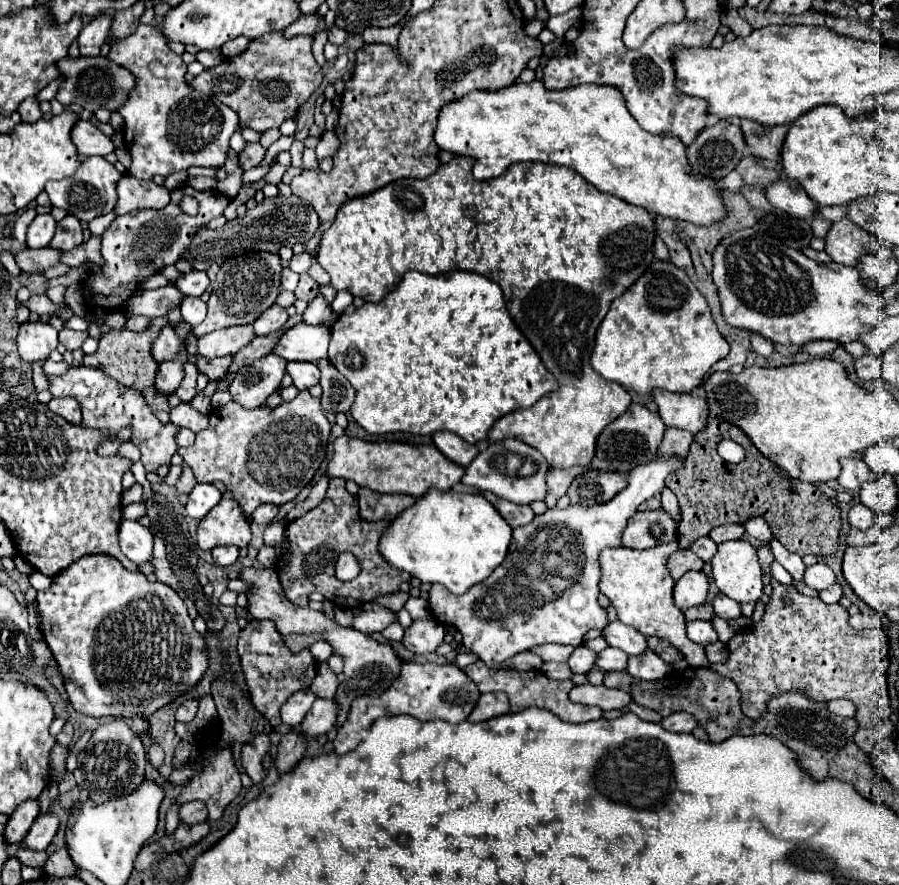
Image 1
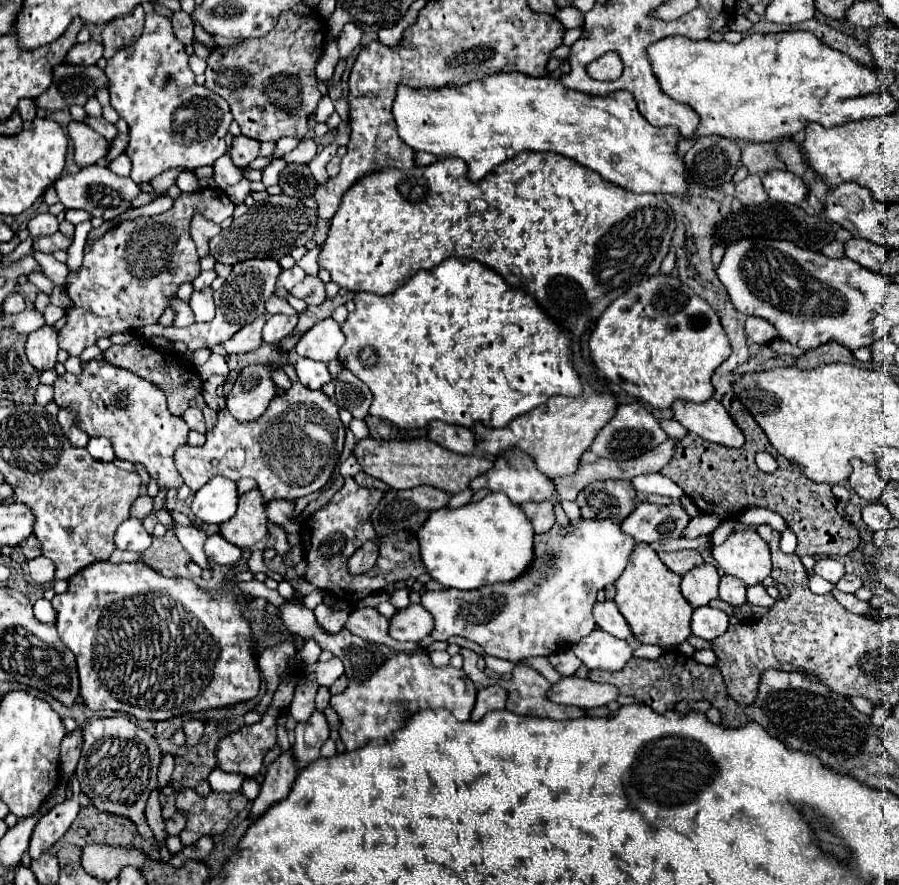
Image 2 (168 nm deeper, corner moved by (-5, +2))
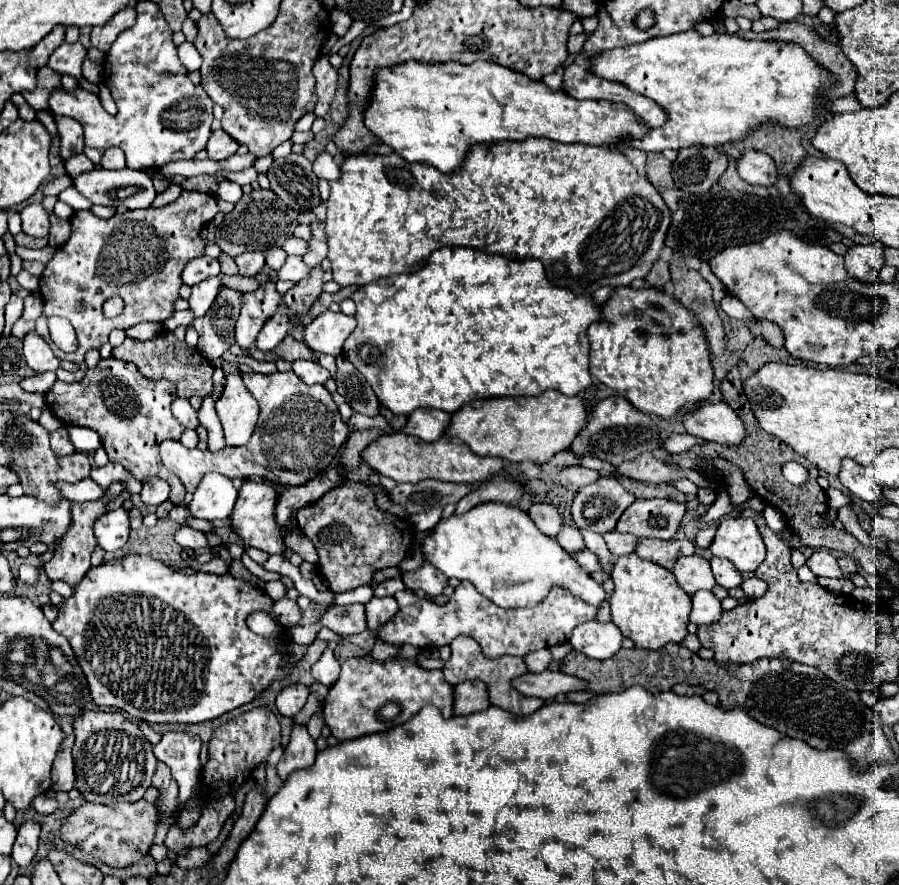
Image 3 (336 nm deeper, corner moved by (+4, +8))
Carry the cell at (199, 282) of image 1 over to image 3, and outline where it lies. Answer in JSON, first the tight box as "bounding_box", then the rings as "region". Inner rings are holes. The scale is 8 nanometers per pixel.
{"bounding_box":[182,257,220,285],"region":[[[196,257],[196,259],[190,259],[182,271],[182,281],[186,285],[196,285],[208,277],[216,277],[220,273],[220,263],[212,257]]]}

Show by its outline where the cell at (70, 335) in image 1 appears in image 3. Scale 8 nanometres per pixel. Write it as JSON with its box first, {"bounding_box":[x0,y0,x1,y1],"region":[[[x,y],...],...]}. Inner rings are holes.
{"bounding_box":[36,191,218,363],"region":[[[182,191],[182,195],[156,209],[118,211],[112,219],[100,219],[92,211],[76,211],[70,217],[72,235],[56,249],[54,257],[42,271],[40,297],[44,313],[36,321],[42,339],[52,341],[46,319],[56,315],[72,323],[78,337],[78,351],[64,353],[48,343],[58,359],[82,363],[90,349],[100,349],[112,329],[128,329],[142,321],[166,321],[174,313],[174,301],[180,297],[182,269],[186,261],[204,255],[204,239],[200,231],[218,213],[218,203],[210,193]],[[110,295],[124,299],[124,311],[114,319],[104,319],[102,305]]]}

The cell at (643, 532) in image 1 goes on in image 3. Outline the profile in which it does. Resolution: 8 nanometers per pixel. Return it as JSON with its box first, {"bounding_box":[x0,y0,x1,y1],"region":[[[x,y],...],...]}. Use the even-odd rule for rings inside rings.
{"bounding_box":[618,499,686,539],"region":[[[636,499],[618,519],[618,533],[632,533],[636,537],[656,537],[656,539],[672,539],[680,527],[680,521],[686,513],[682,503],[670,499]]]}

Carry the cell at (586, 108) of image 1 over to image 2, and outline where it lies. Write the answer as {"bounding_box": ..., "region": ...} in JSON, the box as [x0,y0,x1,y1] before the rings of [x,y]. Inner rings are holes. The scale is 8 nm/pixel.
{"bounding_box":[393,73,689,199],"region":[[[497,73],[467,85],[441,87],[441,91],[415,91],[399,87],[393,103],[393,117],[399,137],[415,151],[427,151],[437,157],[459,157],[469,167],[469,179],[481,181],[495,165],[513,159],[521,151],[561,153],[583,167],[597,171],[605,181],[633,193],[663,193],[679,199],[689,197],[689,179],[683,159],[677,155],[681,135],[677,127],[651,127],[635,107],[629,91],[611,95],[589,95],[565,89],[553,77],[529,77],[523,73]]]}

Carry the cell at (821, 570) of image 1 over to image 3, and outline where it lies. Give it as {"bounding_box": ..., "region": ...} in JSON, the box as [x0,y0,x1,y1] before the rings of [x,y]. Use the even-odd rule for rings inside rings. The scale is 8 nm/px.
{"bounding_box":[806,551,858,579],"region":[[[816,551],[816,553],[812,553],[812,557],[806,561],[806,565],[818,577],[851,579],[858,574],[858,572],[851,575],[842,573],[840,567],[838,567],[838,563],[836,563],[836,559],[828,551]]]}

